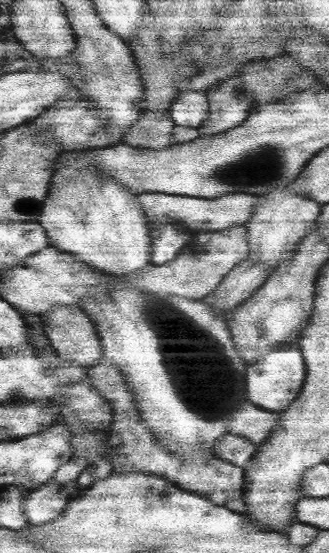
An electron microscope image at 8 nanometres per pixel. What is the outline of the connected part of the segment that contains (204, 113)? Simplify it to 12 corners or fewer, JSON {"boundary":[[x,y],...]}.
{"boundary":[[186,91],[172,103],[176,125],[198,127],[209,117],[202,91]]}

